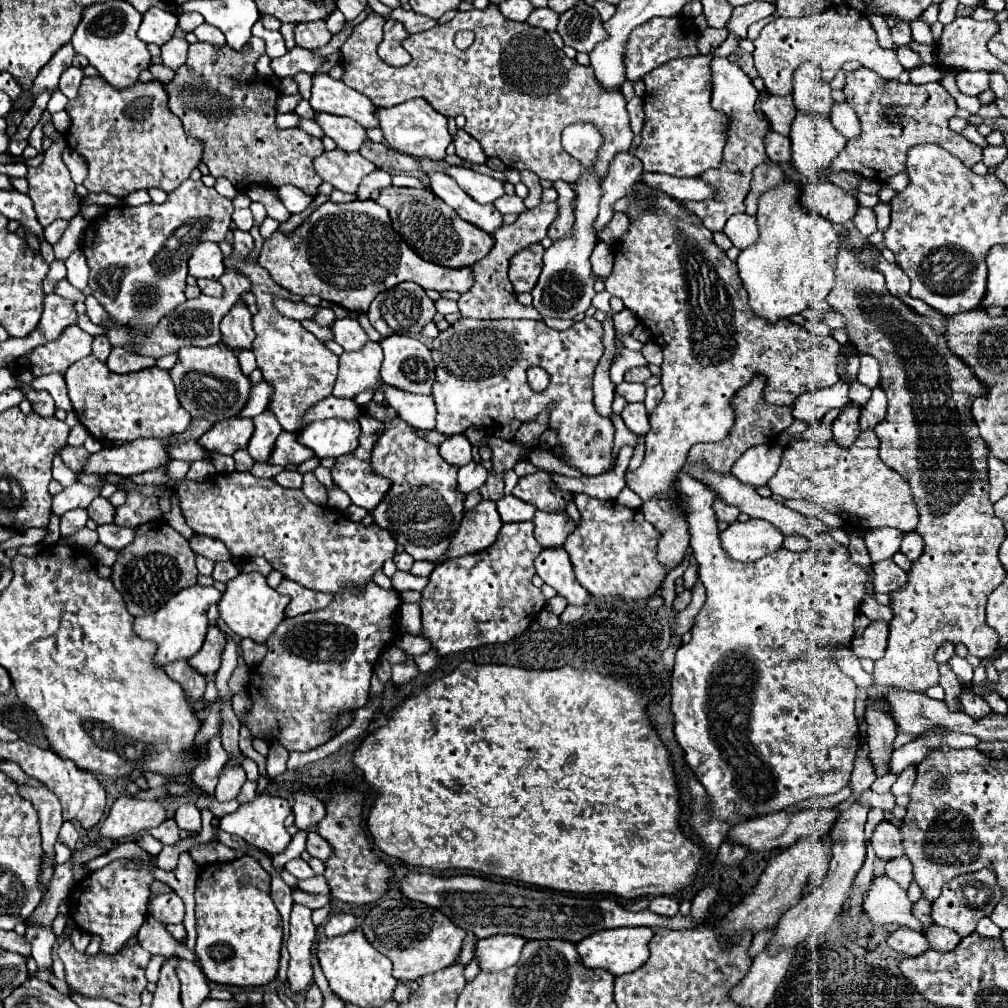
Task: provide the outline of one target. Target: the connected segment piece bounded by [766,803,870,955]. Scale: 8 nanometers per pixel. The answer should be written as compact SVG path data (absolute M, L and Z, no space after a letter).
M854 803L852 807L844 809L838 819L836 819L836 825L832 827L830 835L832 835L832 841L834 841L834 857L830 861L830 869L828 869L828 875L824 879L824 883L808 897L804 897L798 905L790 907L778 921L778 927L772 935L772 939L768 941L766 949L770 955L776 955L778 951L786 949L786 947L794 947L798 945L800 941L804 941L808 935L820 935L824 933L832 921L836 919L836 915L842 911L842 905L844 901L848 899L848 893L850 893L850 887L852 887L852 881L858 873L858 869L864 865L864 859L866 859L866 839L864 839L864 823L866 823L866 815L868 815L870 807L866 805L858 805Z

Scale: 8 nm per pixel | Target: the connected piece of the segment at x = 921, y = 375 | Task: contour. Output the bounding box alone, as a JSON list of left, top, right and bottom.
[826,245,1006,703]

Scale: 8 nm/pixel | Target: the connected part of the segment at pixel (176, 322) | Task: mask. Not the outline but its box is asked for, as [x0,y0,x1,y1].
[140,269,250,357]

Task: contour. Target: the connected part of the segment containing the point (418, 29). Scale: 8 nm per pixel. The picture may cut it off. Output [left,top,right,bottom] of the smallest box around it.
[384,7,436,33]

